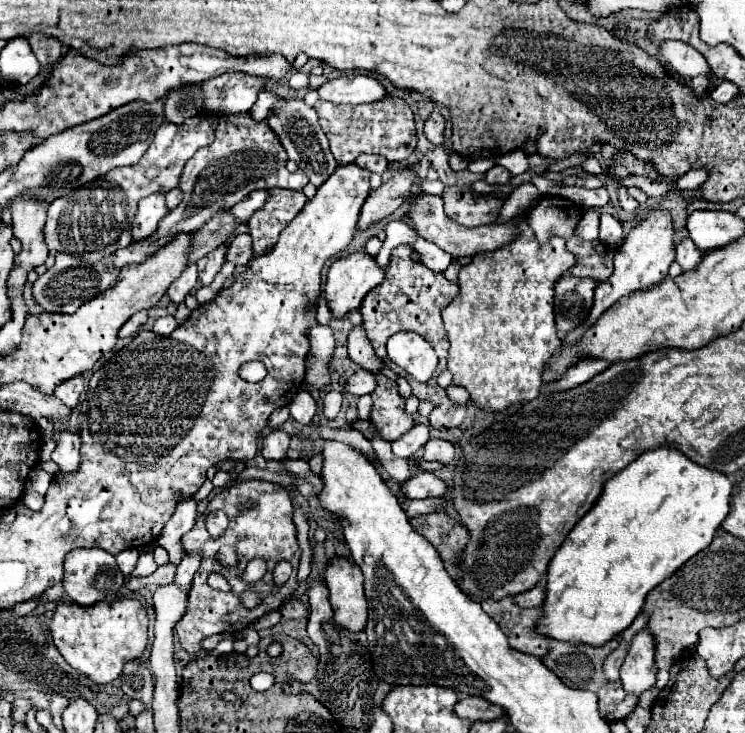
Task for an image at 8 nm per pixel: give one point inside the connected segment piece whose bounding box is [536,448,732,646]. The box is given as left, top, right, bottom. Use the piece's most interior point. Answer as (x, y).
(658, 512)

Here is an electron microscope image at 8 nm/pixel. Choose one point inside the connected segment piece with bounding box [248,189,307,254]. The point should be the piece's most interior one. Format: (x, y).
(280, 210)

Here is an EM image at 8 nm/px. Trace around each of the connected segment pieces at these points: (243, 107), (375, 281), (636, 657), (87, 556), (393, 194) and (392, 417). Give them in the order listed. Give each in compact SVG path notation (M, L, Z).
M228 72L202 84L202 92L206 94L206 110L214 114L250 112L258 100L258 94L264 90L266 78L242 72Z
M356 252L336 260L328 270L324 296L334 318L346 316L350 310L360 308L362 298L376 288L384 278L374 258L366 252Z
M644 626L630 644L628 656L620 668L620 682L626 692L640 696L644 690L654 686L656 682L656 646L654 646L654 636L650 634L648 626Z
M80 548L72 550L64 562L64 590L68 598L82 606L92 606L98 600L104 600L110 594L120 592L124 586L124 574L118 570L114 556L106 554L100 548Z
M412 168L396 172L388 182L384 182L380 188L372 190L360 210L358 228L368 230L382 218L390 216L394 210L402 206L402 202L410 196L410 188L414 184L416 172Z
M376 374L376 378L378 378L378 388L372 394L374 406L370 418L376 430L382 434L382 438L394 442L414 426L414 420L410 414L404 412L406 400L398 394L396 382L386 378L384 374Z

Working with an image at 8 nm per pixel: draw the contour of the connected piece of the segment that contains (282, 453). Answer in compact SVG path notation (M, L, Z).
M278 428L278 430L272 430L264 436L264 442L262 442L262 456L266 460L284 460L286 458L286 450L288 450L288 444L290 444L290 436Z

